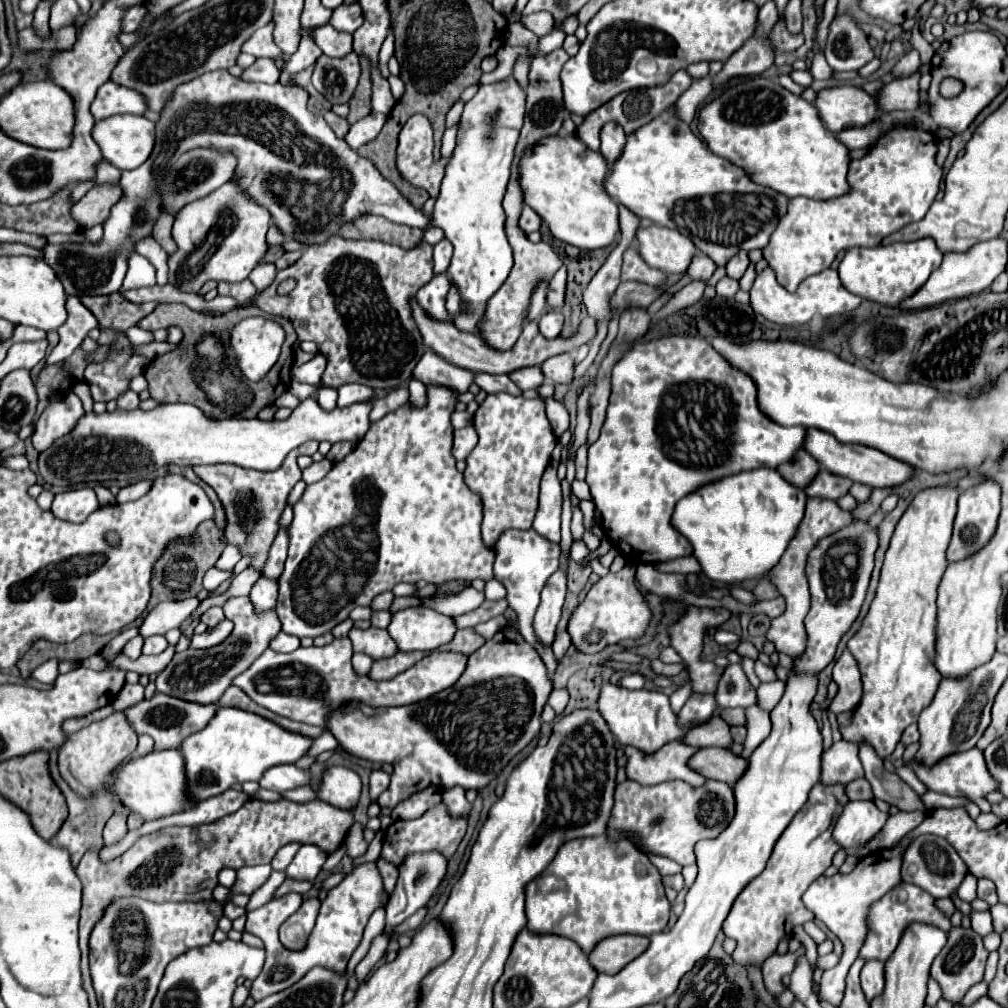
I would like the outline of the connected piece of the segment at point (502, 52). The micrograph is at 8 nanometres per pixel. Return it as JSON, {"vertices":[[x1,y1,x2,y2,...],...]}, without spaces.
{"vertices":[[503,46,497,50,497,58,499,58,499,66,495,72,491,74,483,74,481,76,481,84,491,84,491,82,497,82,497,80,503,80,507,78,511,72,513,72,513,66,517,62,519,56,527,54,527,48,523,46]]}

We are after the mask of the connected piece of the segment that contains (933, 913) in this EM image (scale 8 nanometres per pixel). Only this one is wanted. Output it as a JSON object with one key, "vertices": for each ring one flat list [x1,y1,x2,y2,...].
{"vertices":[[901,882,899,886,895,886,889,894,885,894,881,900,877,900,871,906,869,912,869,934,867,940,859,952,861,958,865,960,889,960,891,954,895,952,903,932,907,930,907,926,915,924,915,922,923,922,923,924,935,924,937,928,941,928,945,934,951,930,951,920,947,916,943,916,937,908,935,908,935,898,931,894,927,894,925,890,913,886,913,884,905,884]]}

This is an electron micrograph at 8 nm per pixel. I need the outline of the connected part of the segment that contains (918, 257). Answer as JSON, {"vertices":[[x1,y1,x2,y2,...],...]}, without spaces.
{"vertices":[[921,238,915,242,895,242,891,246,875,248,849,248,839,264,839,278,849,292,861,298,883,306,897,306,927,282,931,272,941,266,941,260,943,254,931,238]]}

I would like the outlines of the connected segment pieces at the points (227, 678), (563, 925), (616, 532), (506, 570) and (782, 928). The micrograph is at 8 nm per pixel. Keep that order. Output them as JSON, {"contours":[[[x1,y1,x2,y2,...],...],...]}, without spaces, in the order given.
{"contours":[[[247,596,229,598,223,604,223,610,225,610,225,616,233,618,233,622,235,622,233,634,215,648,209,648,209,650,187,648,185,652,175,654,173,660,169,662,169,666,163,672,159,672,159,676,155,680,157,692,175,696,175,698,181,698,187,702,195,702,195,704,217,702,221,698,221,694,231,686,231,680,237,674,241,674,243,670,247,670,251,666,251,660,259,658,261,652,265,652,269,648,269,642,281,632,281,622,279,622,277,614,273,610,255,614,253,604]],[[589,836,583,840,569,840,567,844,561,844,559,852,551,860,551,864,543,870,543,874,531,880,525,888,527,928,531,932,559,934,577,942,583,952,589,952,587,954,589,964,597,972,605,972,605,974,617,974,625,964,635,960,649,946,647,936,651,936,653,932,661,932,667,926,669,910,671,910,671,904,665,898,661,874,649,862,649,858,631,842,613,840,609,836]],[[663,336,637,342,611,370,611,398,599,440,589,448,585,482,603,516,605,534,633,564,657,564,691,554,691,544,669,524,675,502,703,484,753,468,777,468,803,446,805,428,779,426,757,406,753,380,735,370,707,340]],[[507,530,505,534,501,534,501,538,495,546,495,578,507,588,507,602,509,602,509,608,517,614,521,636,529,644,533,644,537,648,537,652,541,654,551,682,553,682,553,674,557,668,557,660,551,650,545,650,537,642,535,632,531,630,531,624,533,624,533,614,539,606,541,590,543,590,545,582,549,580,549,576,557,570,557,564,559,564,557,560,559,560,559,544,553,544,553,542,541,538,539,534,535,534,535,530]],[[815,784,815,788,809,792,807,804,797,812,797,816,787,826,787,832,783,832,775,844,765,870,753,878,737,896,725,920,723,932,725,936,737,940,733,958,741,966,761,966,763,960,777,950,781,938,791,938,793,926,813,920,813,914,803,906,801,896,805,888,831,866,831,858,841,848,833,840,831,832,845,800,849,802,845,796,845,784]]]}

